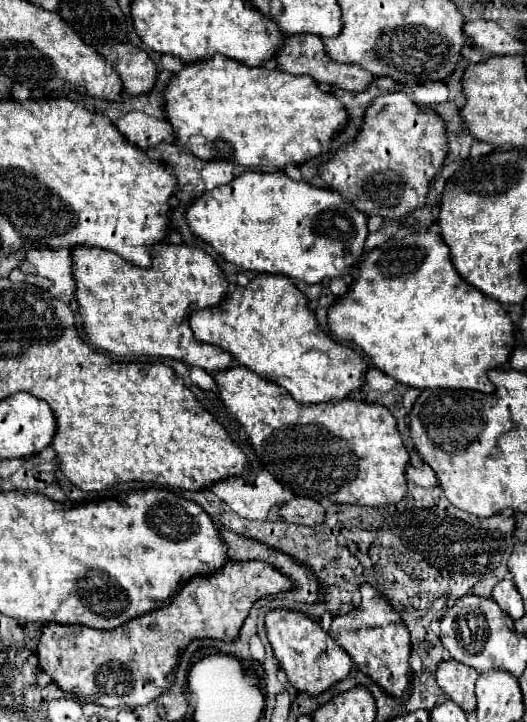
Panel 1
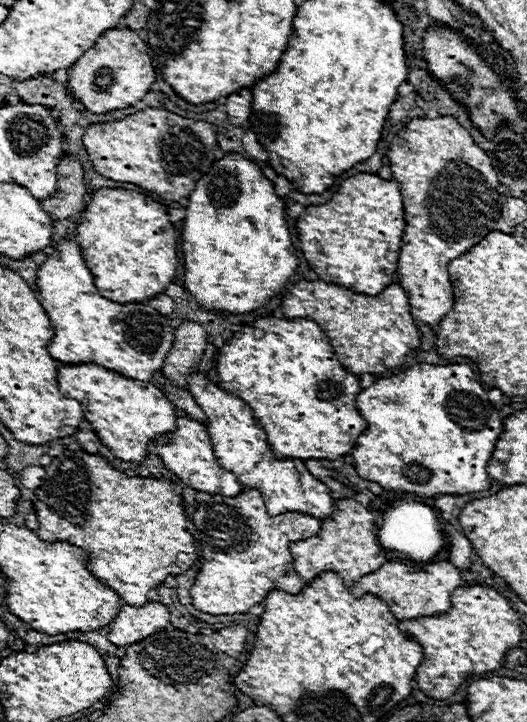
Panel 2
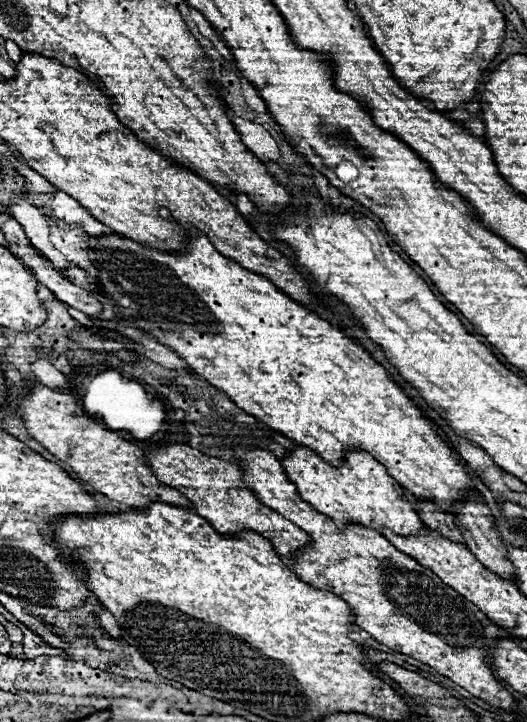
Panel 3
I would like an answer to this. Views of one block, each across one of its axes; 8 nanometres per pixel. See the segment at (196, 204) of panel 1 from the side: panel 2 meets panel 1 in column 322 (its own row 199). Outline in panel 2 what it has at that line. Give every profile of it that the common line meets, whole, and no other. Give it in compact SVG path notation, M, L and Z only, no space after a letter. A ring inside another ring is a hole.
M228 154L226 158L216 160L210 174L196 182L194 192L188 196L180 248L184 254L184 288L188 298L212 312L248 314L266 306L266 300L280 294L298 268L282 198L276 196L272 182L262 170L240 154Z

